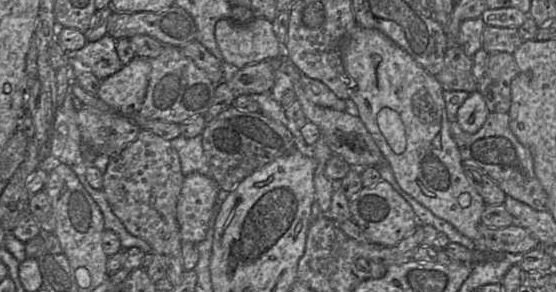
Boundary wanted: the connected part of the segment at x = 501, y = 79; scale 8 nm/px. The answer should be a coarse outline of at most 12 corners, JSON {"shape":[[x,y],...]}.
{"shape":[[489,53],[478,83],[489,112],[508,113],[519,69],[514,54]]}

